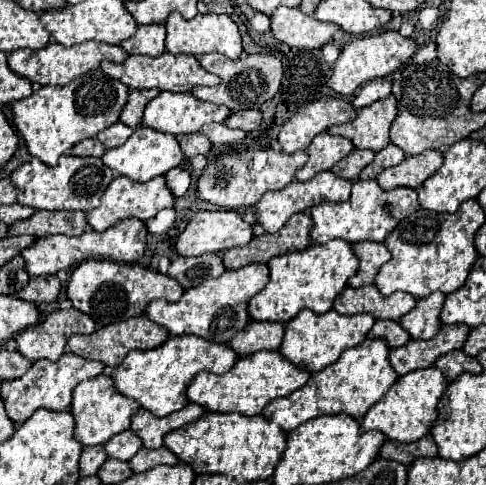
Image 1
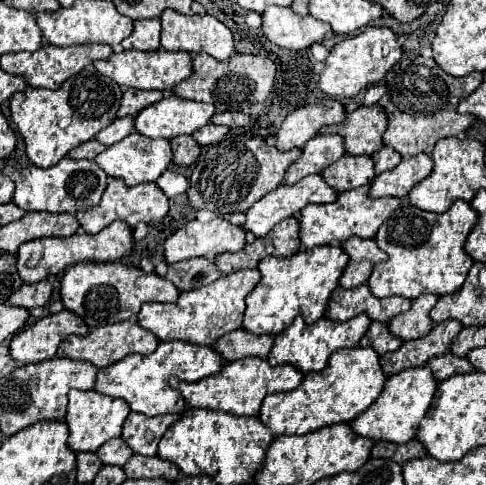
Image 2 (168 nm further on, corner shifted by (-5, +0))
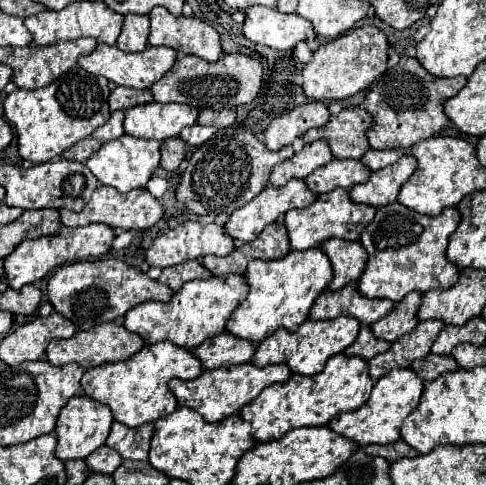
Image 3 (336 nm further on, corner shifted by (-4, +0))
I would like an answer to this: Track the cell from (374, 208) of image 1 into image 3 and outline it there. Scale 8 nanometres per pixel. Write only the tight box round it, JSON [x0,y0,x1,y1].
[284,188,376,250]

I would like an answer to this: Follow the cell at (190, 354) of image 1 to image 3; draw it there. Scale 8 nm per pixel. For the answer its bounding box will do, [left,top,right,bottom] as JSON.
[80,342,202,428]

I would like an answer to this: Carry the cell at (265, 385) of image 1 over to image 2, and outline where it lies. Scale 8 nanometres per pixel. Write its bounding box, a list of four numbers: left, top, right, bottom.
[179,356,305,416]

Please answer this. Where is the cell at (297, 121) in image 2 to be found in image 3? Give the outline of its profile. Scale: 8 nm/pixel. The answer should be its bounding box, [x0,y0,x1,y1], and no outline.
[264,102,330,150]

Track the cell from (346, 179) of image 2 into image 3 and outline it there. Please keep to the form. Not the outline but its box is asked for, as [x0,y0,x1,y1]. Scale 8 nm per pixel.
[304,158,370,194]

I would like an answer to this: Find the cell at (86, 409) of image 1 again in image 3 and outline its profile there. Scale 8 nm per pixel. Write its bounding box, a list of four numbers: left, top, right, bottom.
[54,396,114,462]

